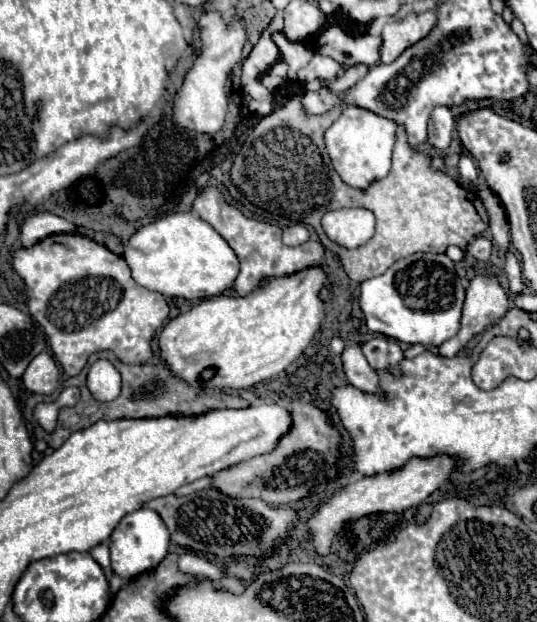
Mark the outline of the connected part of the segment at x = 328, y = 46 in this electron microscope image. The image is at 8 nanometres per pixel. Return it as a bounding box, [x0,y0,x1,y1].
[319,26,381,68]

